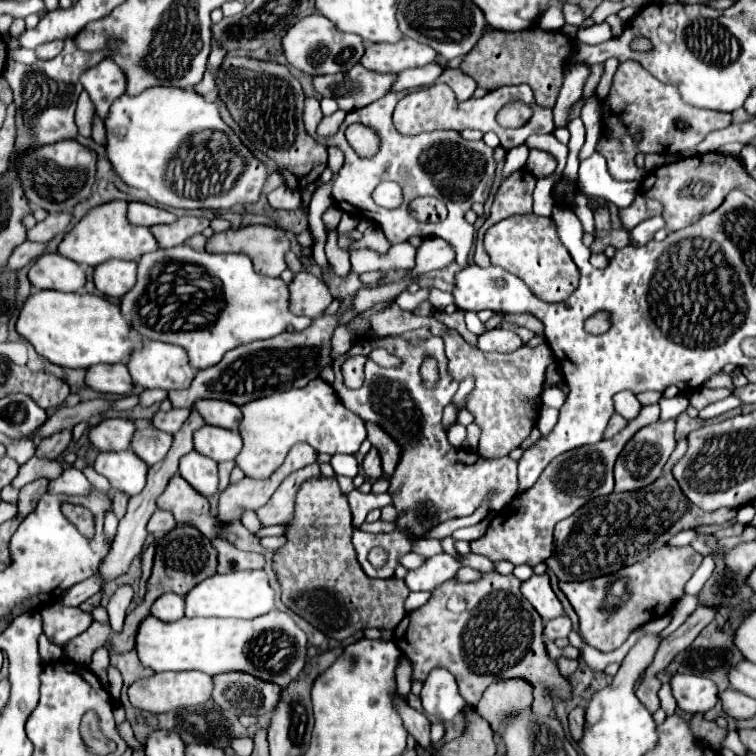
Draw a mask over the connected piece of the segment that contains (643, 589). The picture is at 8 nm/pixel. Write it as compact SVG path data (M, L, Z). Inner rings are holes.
M662 545L660 549L654 549L646 559L622 567L612 575L576 583L560 583L560 589L580 617L580 633L584 641L602 653L610 653L628 639L634 627L668 613L668 609L684 595L684 585L700 563L702 555L696 553L690 545Z

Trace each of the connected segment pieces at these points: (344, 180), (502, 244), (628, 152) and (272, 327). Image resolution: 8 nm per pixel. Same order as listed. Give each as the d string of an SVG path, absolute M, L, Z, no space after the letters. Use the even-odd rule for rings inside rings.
M392 91L388 95L384 95L382 99L374 101L372 105L366 105L362 109L350 111L338 131L338 135L332 139L324 139L316 135L316 127L322 121L322 111L320 111L320 103L314 97L306 97L304 101L304 127L308 131L308 135L312 139L316 139L318 143L324 143L324 147L338 147L344 153L344 167L340 171L340 177L334 181L331 196L342 209L342 211L350 211L358 209L358 213L366 219L376 221L386 239L390 243L402 243L412 235L420 235L420 237L442 237L448 243L452 243L452 247L456 249L460 267L468 267L468 255L472 249L472 239L464 239L464 213L472 207L472 201L478 203L486 203L486 199L490 197L490 187L494 183L494 171L496 171L497 164L495 163L493 154L494 150L487 146L484 141L468 141L472 143L470 153L464 151L464 157L460 153L458 159L458 151L456 151L456 143L458 143L458 133L456 131L430 131L430 133L420 133L414 137L408 135L400 135L396 131L396 127L392 125L392 111L396 107L396 103L406 95L408 91ZM350 123L362 123L366 127L370 127L372 131L376 131L378 139L380 139L380 147L378 153L374 157L358 157L356 151L348 145L348 141L344 139L344 129ZM484 145L484 151L482 151ZM476 147L476 149L474 149ZM482 155L484 155L484 177L474 175L474 163L476 167L482 165ZM382 181L396 181L405 192L405 201L398 209L384 209L375 204L372 198L373 190ZM418 196L436 197L440 201L446 203L448 207L448 217L442 223L420 223L416 221L410 213L408 213L408 204Z
M534 213L508 217L488 229L484 237L484 249L490 255L492 265L504 267L508 273L514 273L516 277L520 277L532 289L532 293L546 303L560 303L578 289L580 279L578 267L574 265L570 253L560 243L560 237L556 237L556 225L552 225L552 217L540 217Z
M626 61L618 65L608 97L600 105L604 131L596 143L596 151L608 161L608 173L618 181L642 181L647 172L636 166L636 153L658 155L694 155L696 145L716 129L724 129L732 123L730 113L698 109L680 99L680 93L672 85L664 85L654 79L640 63Z
M188 245L158 249L144 255L138 261L138 275L134 289L120 299L120 311L124 313L124 319L132 325L132 329L144 335L144 339L174 343L186 349L190 365L194 369L206 369L210 365L216 365L224 357L224 353L234 349L236 345L246 345L258 339L270 339L282 333L286 325L302 331L313 322L309 317L292 315L288 311L286 283L282 279L258 275L252 269L250 257L242 253L212 255L206 251L190 249Z

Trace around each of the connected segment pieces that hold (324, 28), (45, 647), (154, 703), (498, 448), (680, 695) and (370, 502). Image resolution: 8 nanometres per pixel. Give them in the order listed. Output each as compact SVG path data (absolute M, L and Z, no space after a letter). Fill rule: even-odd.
M314 13L302 17L286 31L286 35L282 37L282 53L292 67L316 77L330 73L346 73L350 67L354 67L360 61L364 53L364 43L354 33L342 33L324 15Z
M44 633L38 637L38 647L40 647L40 657L44 659L44 663L52 663L52 661L60 661L62 659L62 649L54 643L50 643Z
M178 671L178 673L154 673L152 677L144 677L144 681L136 681L128 687L128 699L134 707L150 711L150 713L166 713L178 707L202 705L212 697L212 677L200 671Z
M392 305L372 317L372 331L380 337L400 335L426 325L432 329L432 333L440 335L444 339L444 349L448 357L448 373L456 377L456 381L464 381L466 377L474 379L474 389L466 399L466 409L472 413L474 423L480 427L480 445L478 453L488 459L504 457L512 449L520 447L520 443L530 435L530 431L536 425L542 401L542 385L544 385L544 371L550 363L554 363L550 347L538 345L528 347L522 345L514 353L482 353L480 349L468 345L462 335L454 329L444 327L434 317L417 316L410 311L400 309L398 305Z
M674 675L670 679L672 695L678 703L678 709L684 713L706 713L718 703L716 685L698 675Z
M352 491L348 493L348 501L350 501L350 507L352 507L352 517L354 517L354 527L360 527L368 515L368 511L372 509L382 509L386 505L392 503L392 495L390 493L368 493L368 495L362 495L360 491Z

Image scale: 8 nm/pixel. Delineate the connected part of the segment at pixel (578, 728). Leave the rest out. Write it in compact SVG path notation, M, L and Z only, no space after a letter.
M576 707L570 711L570 735L574 741L578 741L582 737L582 729L584 729L584 709L582 707Z

